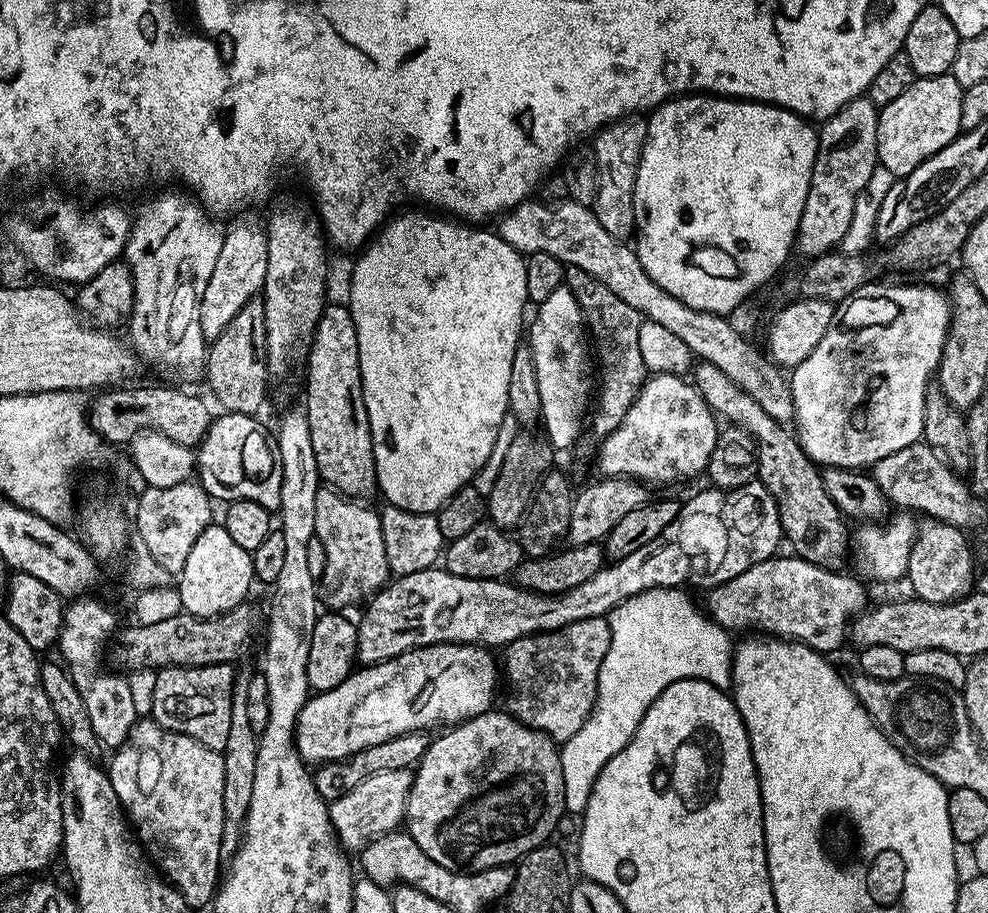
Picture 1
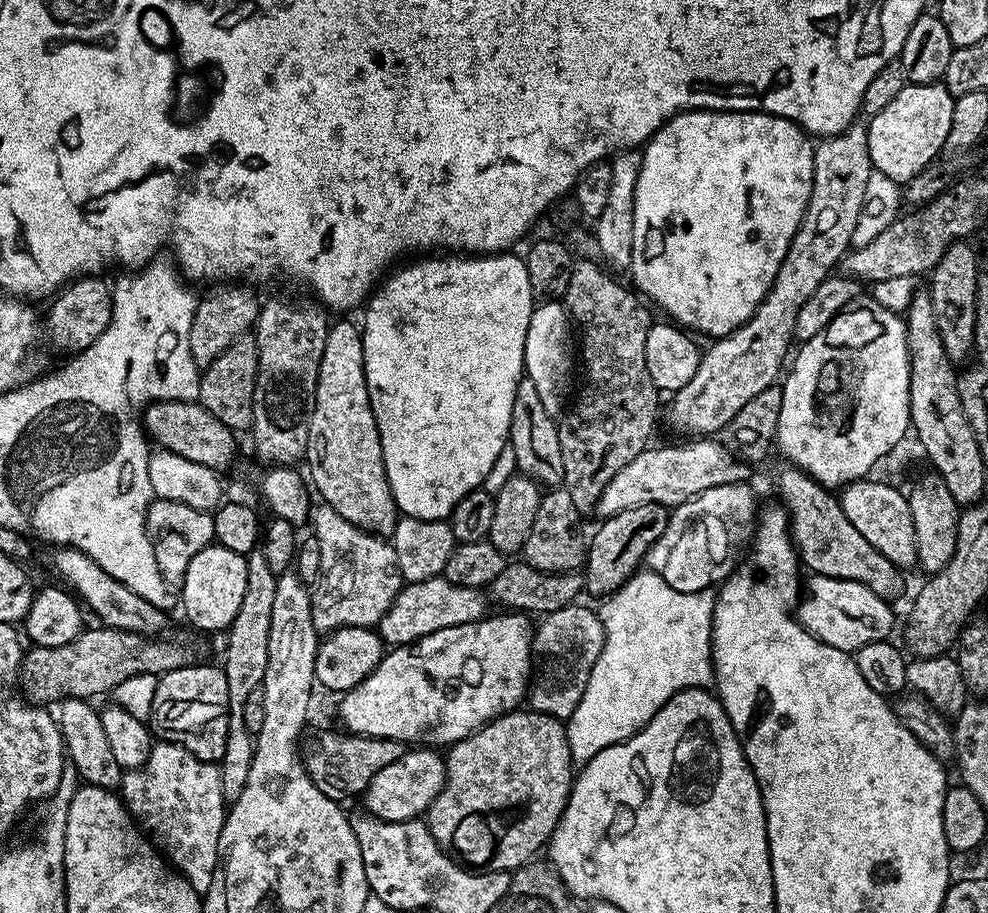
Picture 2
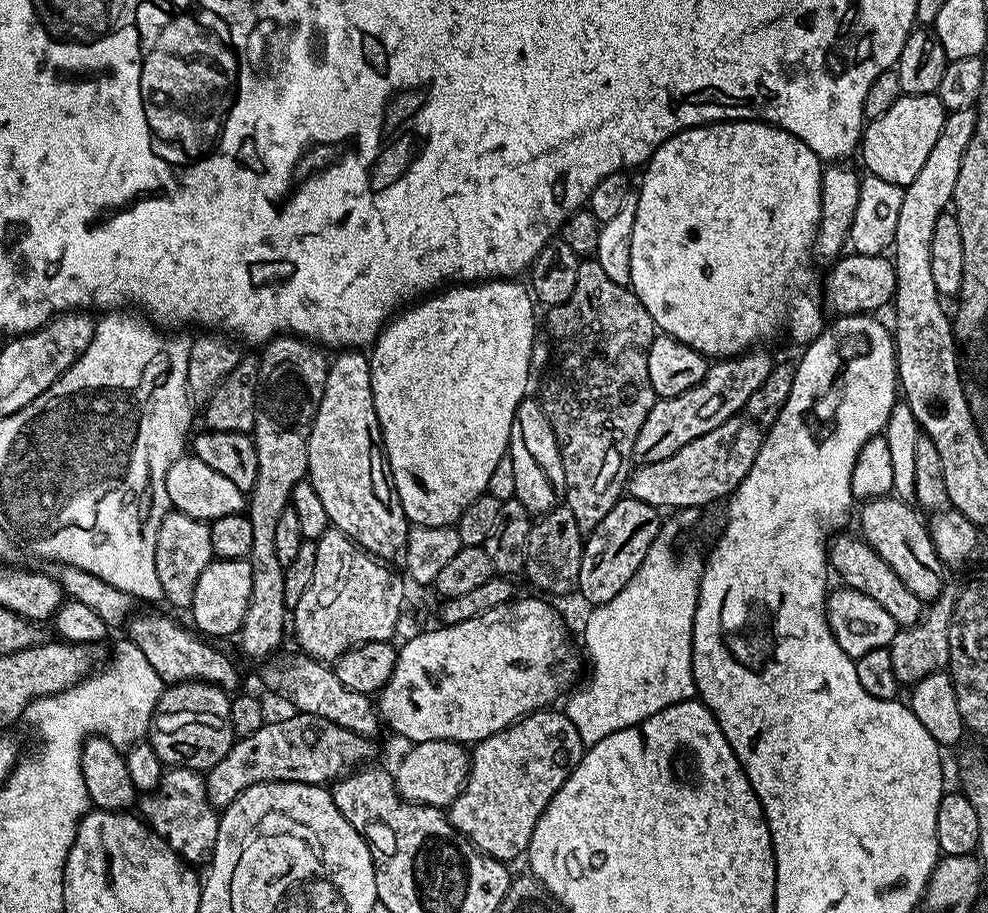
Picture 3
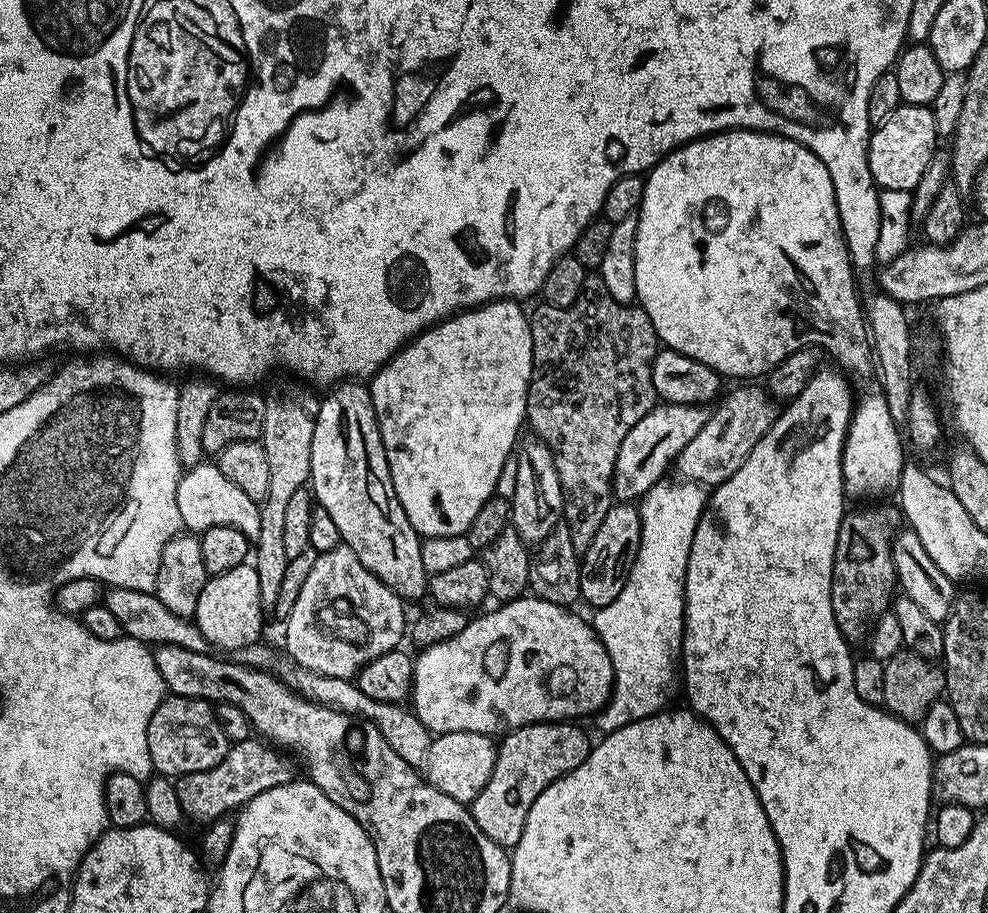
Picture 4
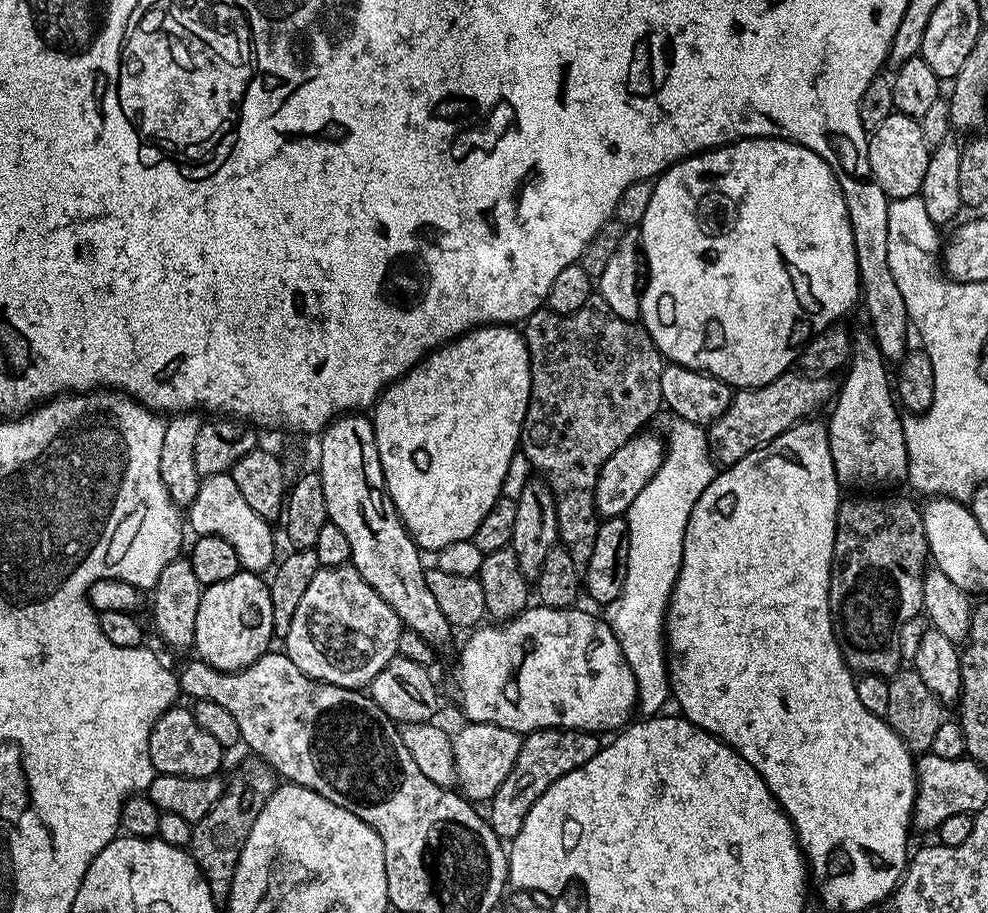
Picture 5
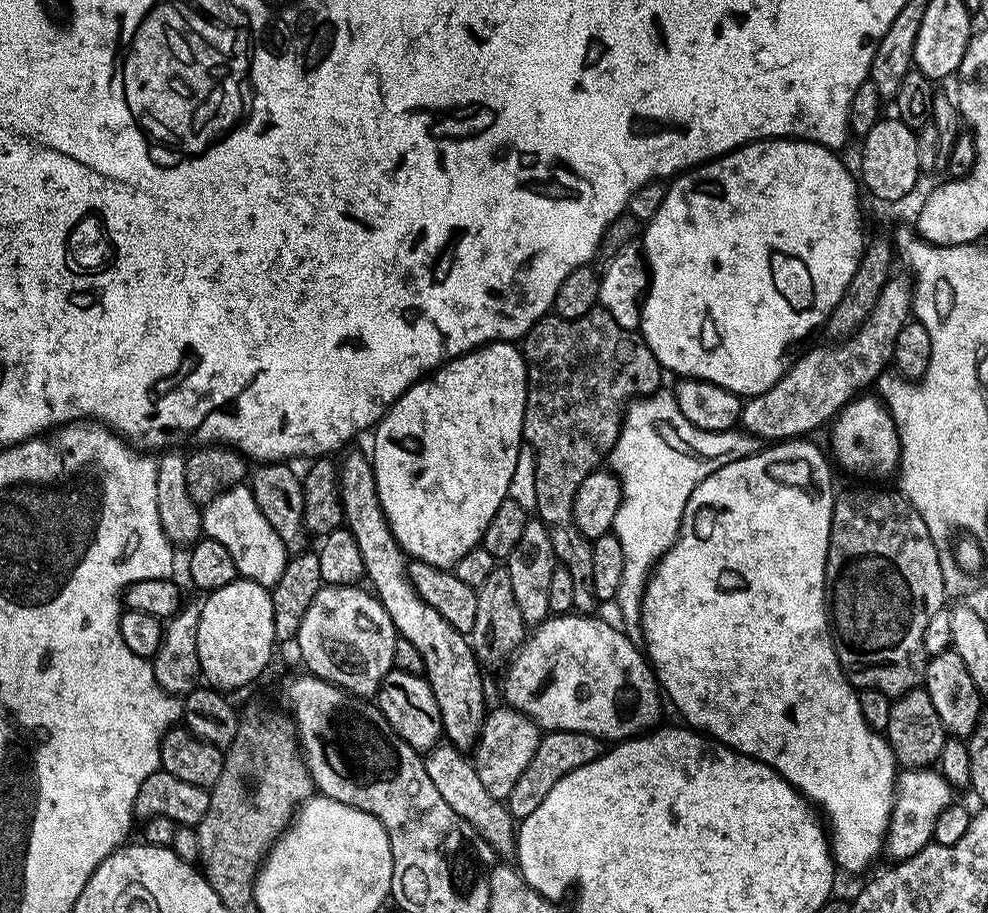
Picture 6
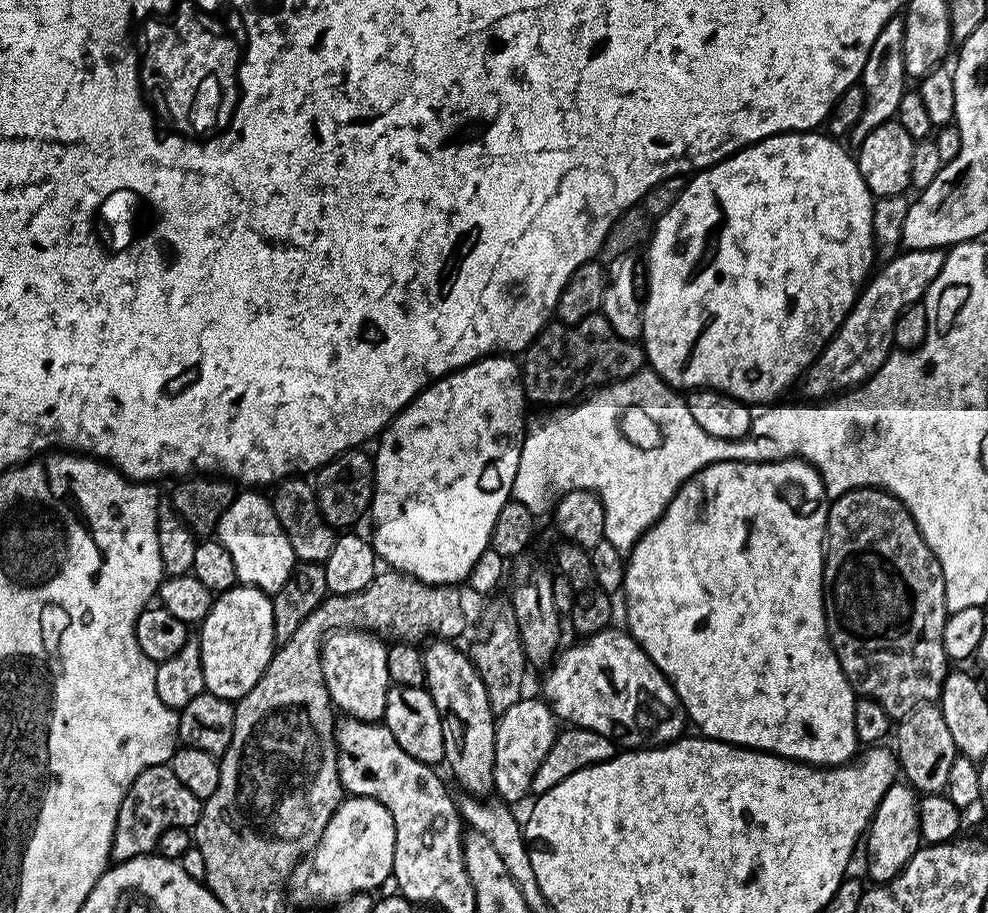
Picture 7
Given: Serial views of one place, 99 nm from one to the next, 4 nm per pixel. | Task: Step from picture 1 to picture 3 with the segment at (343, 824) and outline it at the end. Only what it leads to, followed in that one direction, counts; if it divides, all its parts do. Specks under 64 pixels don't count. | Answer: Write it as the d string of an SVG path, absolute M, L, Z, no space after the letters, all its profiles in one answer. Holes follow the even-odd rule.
M427 740L421 744L412 744L409 749L401 758L400 765L394 768L397 792L412 804L428 804L432 808L447 809L468 781L469 749L453 740Z

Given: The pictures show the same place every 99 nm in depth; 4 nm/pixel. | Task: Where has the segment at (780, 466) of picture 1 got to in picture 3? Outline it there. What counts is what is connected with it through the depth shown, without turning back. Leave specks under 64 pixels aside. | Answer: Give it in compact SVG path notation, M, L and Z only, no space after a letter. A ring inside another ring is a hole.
M856 534L839 536L828 544L828 563L831 571L840 575L839 583L874 598L874 602L878 602L878 606L882 606L882 610L886 610L886 614L890 614L890 618L894 618L900 628L909 628L918 623L924 615L925 601L906 587L906 582L902 582L902 578L898 578L898 574L894 574L886 562L882 562L879 554L863 538Z

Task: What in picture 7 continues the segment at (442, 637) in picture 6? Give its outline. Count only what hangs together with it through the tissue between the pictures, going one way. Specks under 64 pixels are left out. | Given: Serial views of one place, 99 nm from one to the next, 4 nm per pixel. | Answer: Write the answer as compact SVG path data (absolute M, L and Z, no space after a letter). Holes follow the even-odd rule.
M436 638L427 647L423 649L426 666L424 683L434 698L434 706L438 706L438 718L442 718L444 764L467 795L491 797L494 792L497 717L490 706L490 698L486 698L486 686L482 686L482 678L478 678L478 670L474 670L469 653L459 652L455 643Z

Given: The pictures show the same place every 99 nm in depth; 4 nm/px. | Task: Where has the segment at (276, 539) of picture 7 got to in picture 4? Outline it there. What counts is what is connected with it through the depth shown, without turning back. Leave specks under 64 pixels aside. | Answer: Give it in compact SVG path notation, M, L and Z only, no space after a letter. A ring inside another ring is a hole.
M201 462L187 469L178 482L178 514L182 514L182 525L189 533L199 534L210 530L210 526L234 526L242 530L249 538L258 534L258 525L261 522L260 506L222 470L218 470L215 462Z

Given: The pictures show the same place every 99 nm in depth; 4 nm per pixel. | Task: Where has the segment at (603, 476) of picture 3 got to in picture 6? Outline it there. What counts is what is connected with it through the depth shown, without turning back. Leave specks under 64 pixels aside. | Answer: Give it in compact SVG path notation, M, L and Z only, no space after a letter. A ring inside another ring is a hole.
M591 308L582 318L567 320L555 314L544 316L522 338L524 363L528 365L528 393L524 411L523 443L531 447L535 458L534 494L535 515L546 526L550 543L554 545L556 563L570 570L574 582L574 609L580 614L597 611L598 601L594 594L594 554L592 541L588 540L574 522L574 498L578 486L600 464L609 459L613 446L618 442L622 413L633 398L651 396L661 391L660 363L654 358L650 346L639 331L623 328L610 318L605 308Z

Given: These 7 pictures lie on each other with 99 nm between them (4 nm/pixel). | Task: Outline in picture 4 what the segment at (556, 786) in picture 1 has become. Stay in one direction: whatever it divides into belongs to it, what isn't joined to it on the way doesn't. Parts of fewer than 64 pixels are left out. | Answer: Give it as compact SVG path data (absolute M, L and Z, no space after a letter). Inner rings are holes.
M576 722L527 724L507 733L499 741L490 782L482 786L470 805L474 822L478 822L486 838L498 842L505 850L516 847L518 838L522 838L530 806L534 806L534 798L538 798L546 786L582 766L588 757L590 743L580 726Z

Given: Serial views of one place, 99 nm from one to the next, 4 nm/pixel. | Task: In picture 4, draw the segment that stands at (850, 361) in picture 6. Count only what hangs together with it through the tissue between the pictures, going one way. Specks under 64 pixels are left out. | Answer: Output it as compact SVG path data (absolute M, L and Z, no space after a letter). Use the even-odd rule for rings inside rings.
M752 382L745 384L748 384L745 388L734 389L711 409L706 426L702 426L702 430L690 438L690 442L676 457L674 468L680 471L679 475L683 479L701 486L726 482L730 474L734 474L734 470L746 462L750 450L754 450L754 446L758 446L760 439L770 430L778 415L777 401L763 387L755 388Z

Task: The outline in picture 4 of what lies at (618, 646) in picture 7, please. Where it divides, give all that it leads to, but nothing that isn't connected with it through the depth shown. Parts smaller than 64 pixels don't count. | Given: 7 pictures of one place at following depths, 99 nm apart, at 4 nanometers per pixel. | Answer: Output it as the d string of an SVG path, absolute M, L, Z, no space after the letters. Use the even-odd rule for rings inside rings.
M525 594L519 600L510 600L496 606L493 612L481 611L480 617L469 619L468 624L454 638L438 642L434 646L423 649L415 657L412 666L412 691L410 693L410 707L416 717L427 726L429 732L439 734L442 732L473 732L474 734L486 734L493 738L501 734L512 732L527 724L547 724L549 722L576 722L579 716L591 717L600 711L608 699L612 696L612 683L614 682L614 666L610 662L610 654L606 652L606 646L602 638L598 638L596 629L587 619L572 613L571 607L563 608L554 602L546 602L537 596Z

